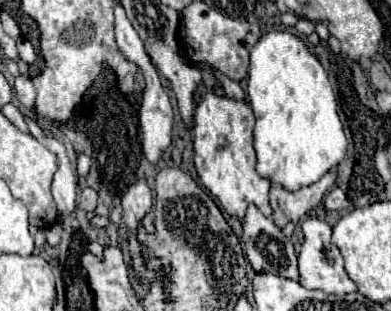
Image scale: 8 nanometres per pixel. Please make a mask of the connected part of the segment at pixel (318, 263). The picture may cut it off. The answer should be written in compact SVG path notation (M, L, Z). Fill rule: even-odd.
M308 218L302 224L304 244L298 254L298 270L300 270L300 284L310 290L322 290L328 294L350 294L356 292L356 284L348 278L344 270L344 260L340 250L332 244L332 228L318 218Z

